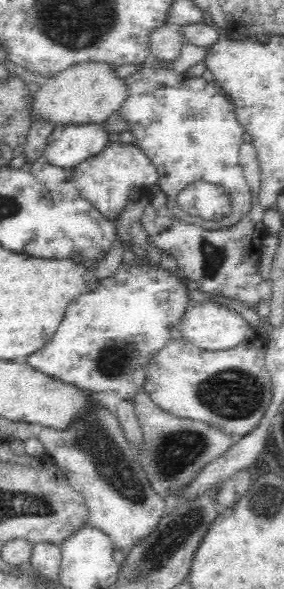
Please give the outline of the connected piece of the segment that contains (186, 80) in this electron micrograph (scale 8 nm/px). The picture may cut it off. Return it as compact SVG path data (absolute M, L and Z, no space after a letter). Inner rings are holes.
M150 58L134 74L127 76L125 79L129 83L129 96L121 104L117 113L129 120L135 143L157 165L157 184L161 192L167 195L167 206L178 216L191 220L190 216L182 212L181 207L177 204L179 192L192 182L212 182L215 186L220 186L225 190L230 200L230 209L222 218L223 225L217 226L217 228L227 228L249 214L252 207L252 195L242 173L239 159L245 128L236 119L233 103L214 81L207 82L203 77L190 77L187 73L177 74L166 65L165 62Z

